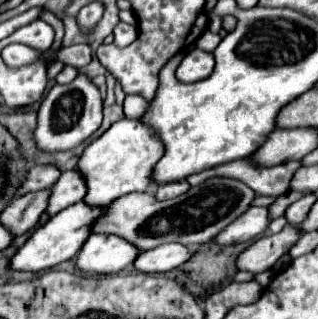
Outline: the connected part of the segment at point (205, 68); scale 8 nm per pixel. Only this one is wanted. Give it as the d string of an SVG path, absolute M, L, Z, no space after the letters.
M196 47L190 53L186 53L182 63L178 65L176 79L182 81L182 83L196 83L196 81L202 81L202 79L210 77L212 71L214 71L212 53L206 53L206 51Z

